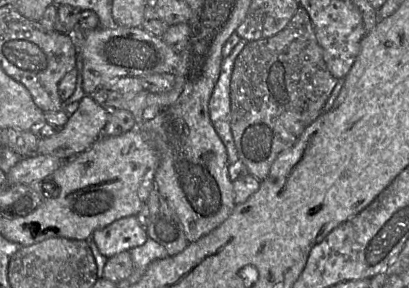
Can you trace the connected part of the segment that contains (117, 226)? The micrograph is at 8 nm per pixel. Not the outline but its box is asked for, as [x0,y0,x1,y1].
[92,215,149,258]

